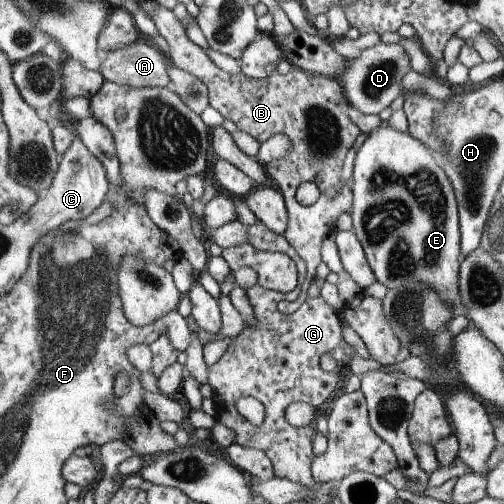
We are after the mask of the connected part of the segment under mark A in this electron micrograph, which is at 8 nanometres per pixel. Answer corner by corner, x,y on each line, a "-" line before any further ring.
132,42
127,46
101,54
100,73
105,79
118,85
134,87
173,88
169,79
168,66
170,57
159,48
147,42

